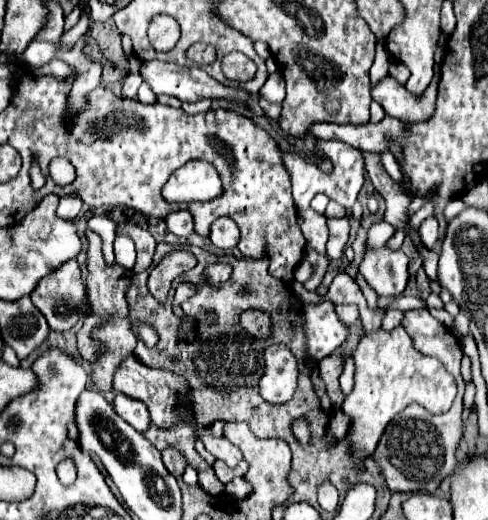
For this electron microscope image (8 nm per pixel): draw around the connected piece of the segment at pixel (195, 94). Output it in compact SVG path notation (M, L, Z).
M141 61L141 67L139 67L139 75L143 77L143 81L147 81L153 89L155 95L161 95L161 93L167 93L167 95L175 95L179 97L181 101L199 101L199 99L227 99L227 97L233 97L237 99L239 103L247 103L249 95L243 93L241 89L233 89L233 87L225 87L225 85L219 85L219 81L215 81L205 69L201 67L181 67L181 65L175 65L175 63L165 63L165 61Z

